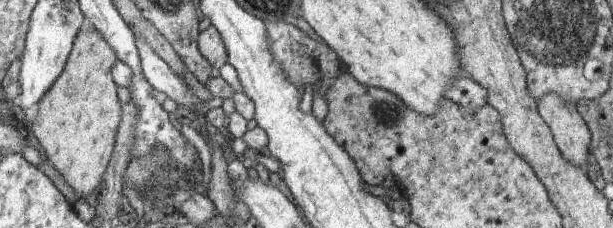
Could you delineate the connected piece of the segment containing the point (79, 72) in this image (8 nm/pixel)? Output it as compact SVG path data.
M79 32L67 59L62 75L39 101L37 117L28 131L45 150L47 162L63 177L76 196L92 199L93 191L103 179L107 163L113 155L121 105L117 99L117 85L113 83L113 66L119 61L117 52L105 37Z

